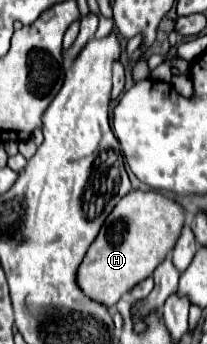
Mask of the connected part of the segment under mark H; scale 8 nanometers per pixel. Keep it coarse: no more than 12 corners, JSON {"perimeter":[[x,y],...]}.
{"perimeter":[[130,191],[78,267],[112,307],[174,249],[184,211]]}

